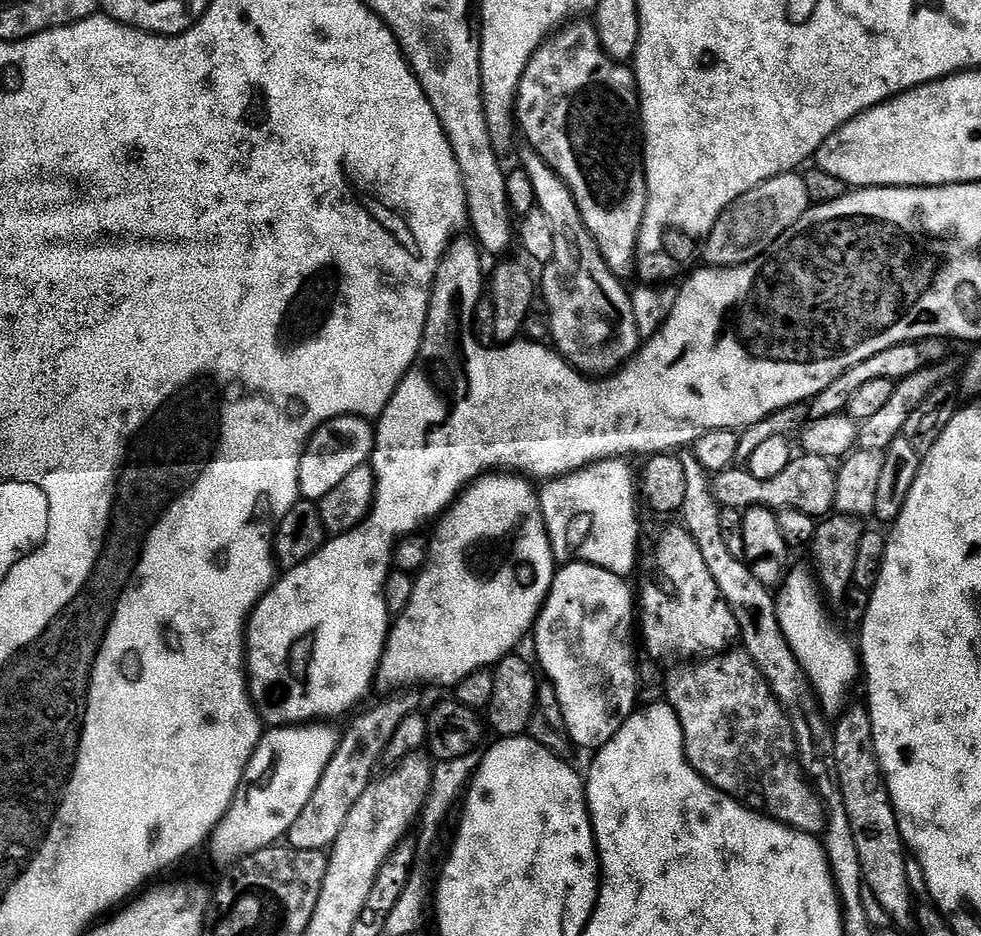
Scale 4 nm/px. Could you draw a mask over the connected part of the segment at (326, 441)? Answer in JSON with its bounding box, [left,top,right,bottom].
[300,416,376,502]

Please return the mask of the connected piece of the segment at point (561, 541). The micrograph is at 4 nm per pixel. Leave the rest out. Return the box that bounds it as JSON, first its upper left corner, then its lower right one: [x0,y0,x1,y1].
[540,459,640,577]

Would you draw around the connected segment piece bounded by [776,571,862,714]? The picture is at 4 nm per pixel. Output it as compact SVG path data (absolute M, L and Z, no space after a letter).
M790 572L787 573L788 581L787 576L783 581L784 593L776 600L776 616L780 620L780 629L783 631L788 628L786 636L792 636L791 644L796 644L793 654L800 652L798 662L804 660L803 664L808 664L804 675L807 676L821 708L828 714L840 711L843 713L856 679L859 676L861 679L862 676L862 656L858 651L857 641L855 644L850 637L843 636L839 626L832 621L832 616L824 605L825 597L817 577L812 577L808 572Z

